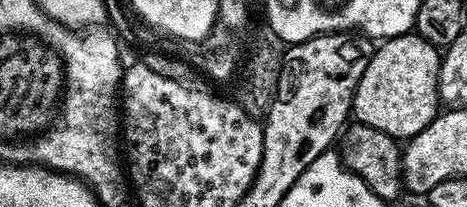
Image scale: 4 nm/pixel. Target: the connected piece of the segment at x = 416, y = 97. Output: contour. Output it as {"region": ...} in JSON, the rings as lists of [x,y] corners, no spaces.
{"region":[[[417,33],[383,40],[362,74],[352,99],[355,122],[381,130],[397,141],[407,141],[430,125],[441,106],[439,77],[441,52]]]}

